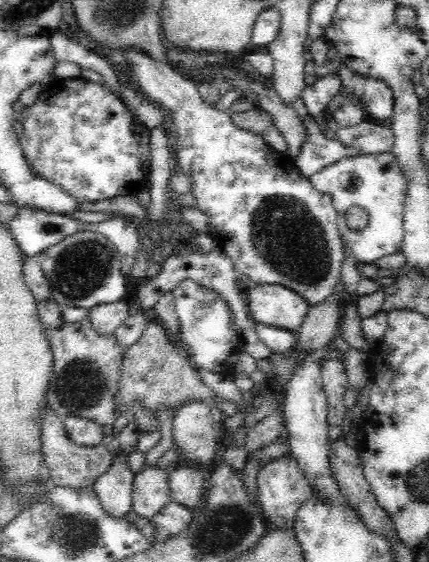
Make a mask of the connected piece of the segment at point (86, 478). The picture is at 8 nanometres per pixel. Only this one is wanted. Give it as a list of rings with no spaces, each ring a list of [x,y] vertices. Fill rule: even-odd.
[[[46,408],[46,416],[42,422],[42,454],[46,458],[46,466],[50,468],[50,480],[46,484],[48,490],[56,488],[94,488],[94,482],[114,464],[118,454],[108,452],[104,446],[86,448],[72,442],[66,434],[64,420],[60,420],[50,408]]]

